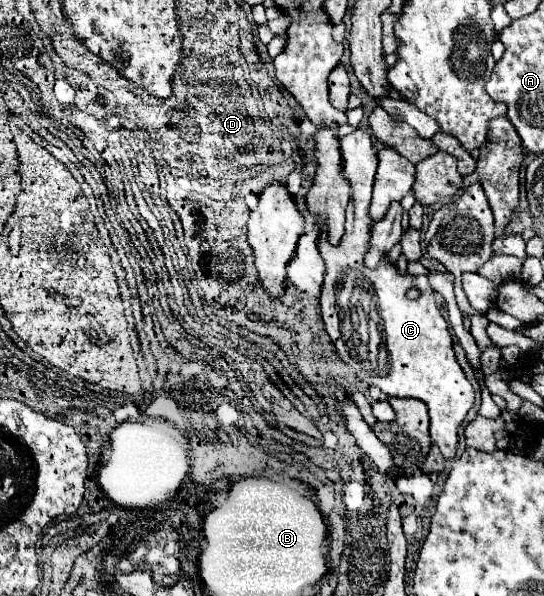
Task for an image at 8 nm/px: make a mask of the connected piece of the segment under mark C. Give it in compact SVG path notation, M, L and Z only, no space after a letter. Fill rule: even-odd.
M356 129L354 133L342 137L340 147L344 157L344 175L348 175L352 197L346 207L344 241L340 245L328 245L326 241L318 243L320 255L326 261L326 277L320 295L326 333L330 335L336 351L340 353L340 349L346 349L348 355L348 349L354 345L354 331L368 331L368 335L364 335L364 343L368 341L368 353L364 357L354 355L354 365L350 367L366 385L376 385L386 395L416 397L424 401L430 413L430 437L444 459L452 459L458 447L458 429L474 405L474 389L454 357L448 323L434 303L428 277L400 275L388 259L380 263L380 269L368 269L364 265L364 249L368 249L368 233L372 227L368 221L368 205L378 157L366 129ZM410 287L422 289L422 297L410 301L406 297L406 289ZM376 331L382 333L380 341L374 343L372 335Z

